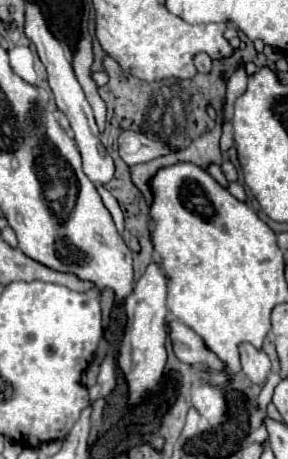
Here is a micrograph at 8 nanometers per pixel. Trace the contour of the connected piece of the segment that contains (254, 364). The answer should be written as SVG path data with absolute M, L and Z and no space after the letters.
M240 344L240 364L242 372L254 382L254 384L264 384L266 376L270 372L270 360L264 354L264 350L254 348L252 344Z

